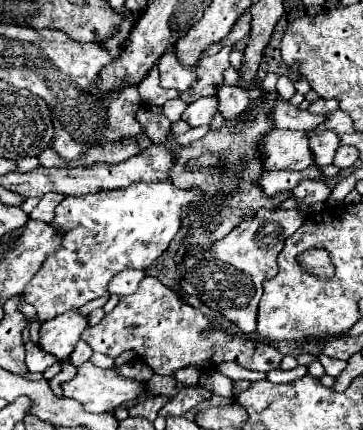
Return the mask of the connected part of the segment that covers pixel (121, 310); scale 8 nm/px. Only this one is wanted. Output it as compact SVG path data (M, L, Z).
M143 277L133 295L123 297L119 305L101 319L101 323L83 333L83 341L87 341L93 351L105 353L113 359L127 349L137 349L139 357L159 375L171 375L175 369L189 365L205 365L203 369L213 369L223 361L235 361L241 367L255 371L271 371L279 367L283 357L275 347L263 341L255 341L251 337L245 339L209 327L209 321L201 311L187 305L175 291L165 287L155 277Z

